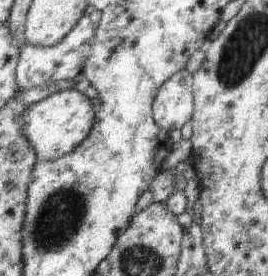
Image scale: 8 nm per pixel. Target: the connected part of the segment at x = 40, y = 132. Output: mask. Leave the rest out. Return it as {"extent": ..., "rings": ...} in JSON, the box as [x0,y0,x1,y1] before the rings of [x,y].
{"extent":[22,89,95,161],"rings":[[[67,89],[30,105],[22,117],[22,133],[33,147],[37,160],[54,161],[73,152],[87,138],[95,120],[95,111],[87,96]]]}

